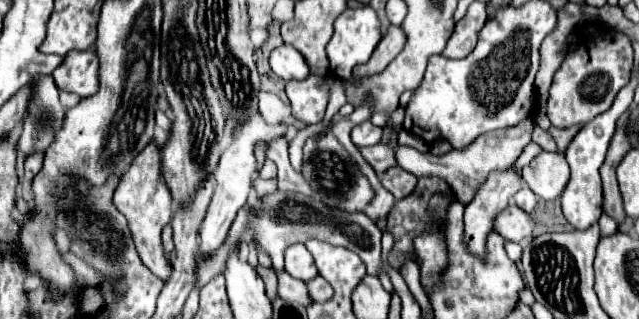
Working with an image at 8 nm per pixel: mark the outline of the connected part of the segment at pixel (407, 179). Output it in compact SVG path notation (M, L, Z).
M390 167L386 173L382 173L380 177L382 185L396 197L396 199L404 199L406 195L410 195L410 191L414 191L416 187L416 177L410 175L408 171L400 169L400 167Z

